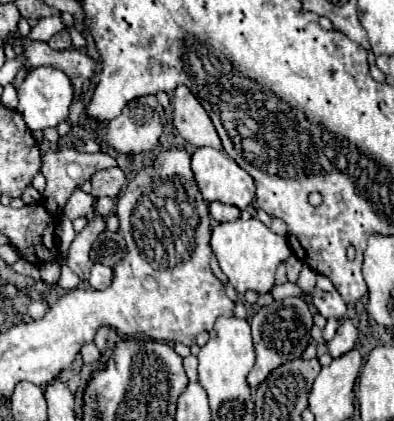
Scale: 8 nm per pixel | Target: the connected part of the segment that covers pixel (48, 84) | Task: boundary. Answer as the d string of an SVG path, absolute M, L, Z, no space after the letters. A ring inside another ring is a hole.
M36 67L26 75L22 85L18 87L20 105L16 111L24 115L24 121L30 131L44 131L48 127L58 127L58 123L68 119L68 107L72 101L72 83L68 75L54 67Z

